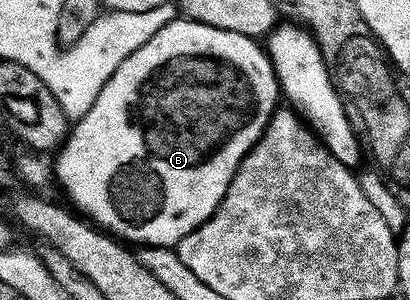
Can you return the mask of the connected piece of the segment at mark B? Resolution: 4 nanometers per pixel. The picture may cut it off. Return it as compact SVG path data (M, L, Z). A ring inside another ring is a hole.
M186 19L170 21L168 25L161 27L161 31L157 31L157 35L153 35L153 39L149 39L149 43L137 47L137 51L133 51L133 55L129 55L125 63L117 67L117 71L113 71L105 87L101 87L93 107L89 107L89 111L85 111L85 115L70 126L67 136L54 154L54 180L59 180L59 185L67 192L68 199L76 205L74 208L100 230L127 243L136 241L139 247L178 246L182 237L189 235L197 226L213 216L233 175L239 170L241 162L247 158L247 152L261 139L280 101L281 90L279 80L275 78L275 69L271 66L264 46L256 38Z

